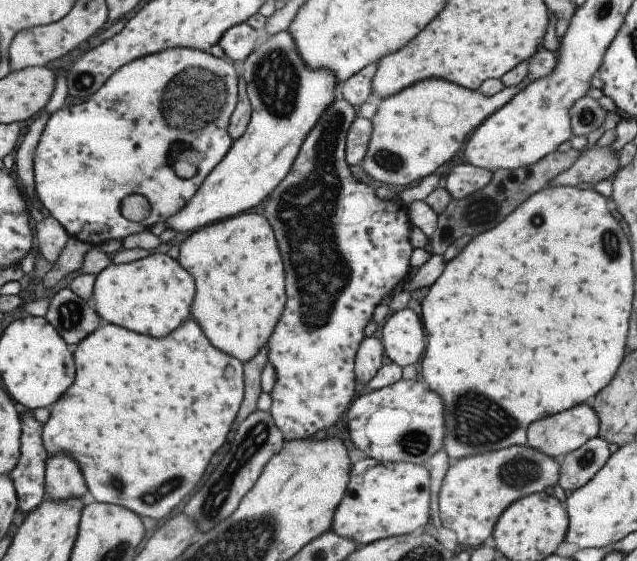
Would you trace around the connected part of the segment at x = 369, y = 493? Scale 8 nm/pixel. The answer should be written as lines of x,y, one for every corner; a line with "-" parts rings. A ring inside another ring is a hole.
366,457
350,466
343,498
332,516
330,530
367,544
392,536
406,535
428,522
430,478
426,466
406,462
379,462

